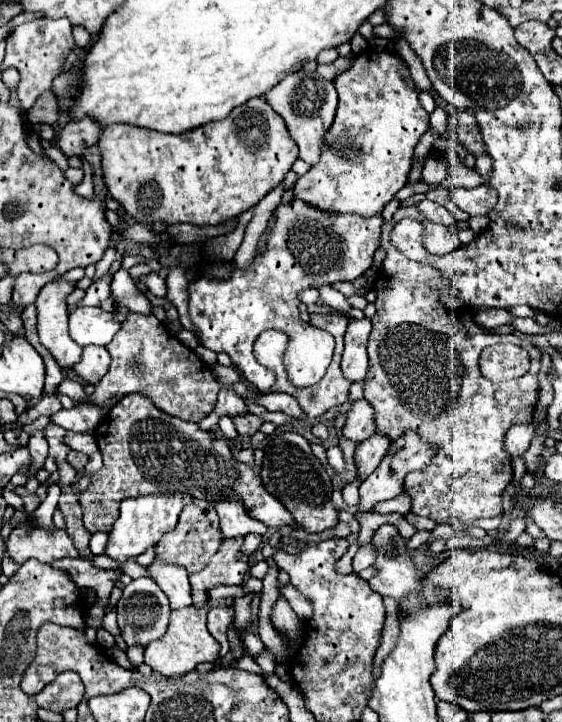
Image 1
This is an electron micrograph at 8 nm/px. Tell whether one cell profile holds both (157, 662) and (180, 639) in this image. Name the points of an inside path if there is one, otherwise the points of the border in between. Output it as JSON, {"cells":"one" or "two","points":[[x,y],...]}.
{"cells":"one","points":[[167,650]]}

